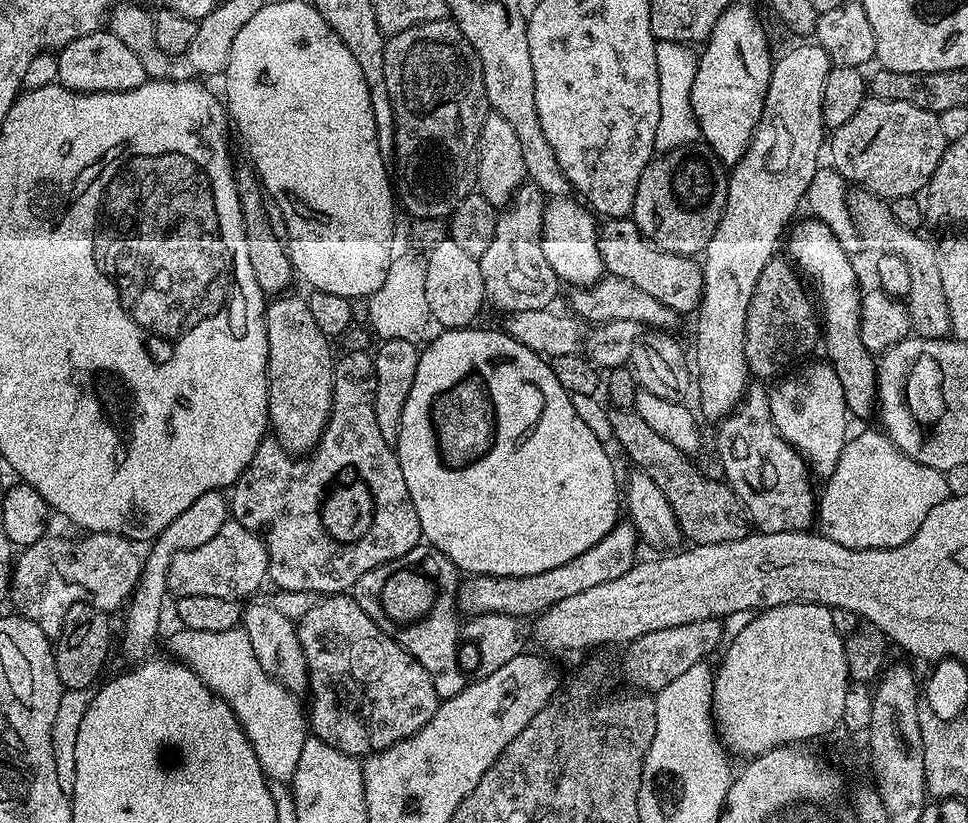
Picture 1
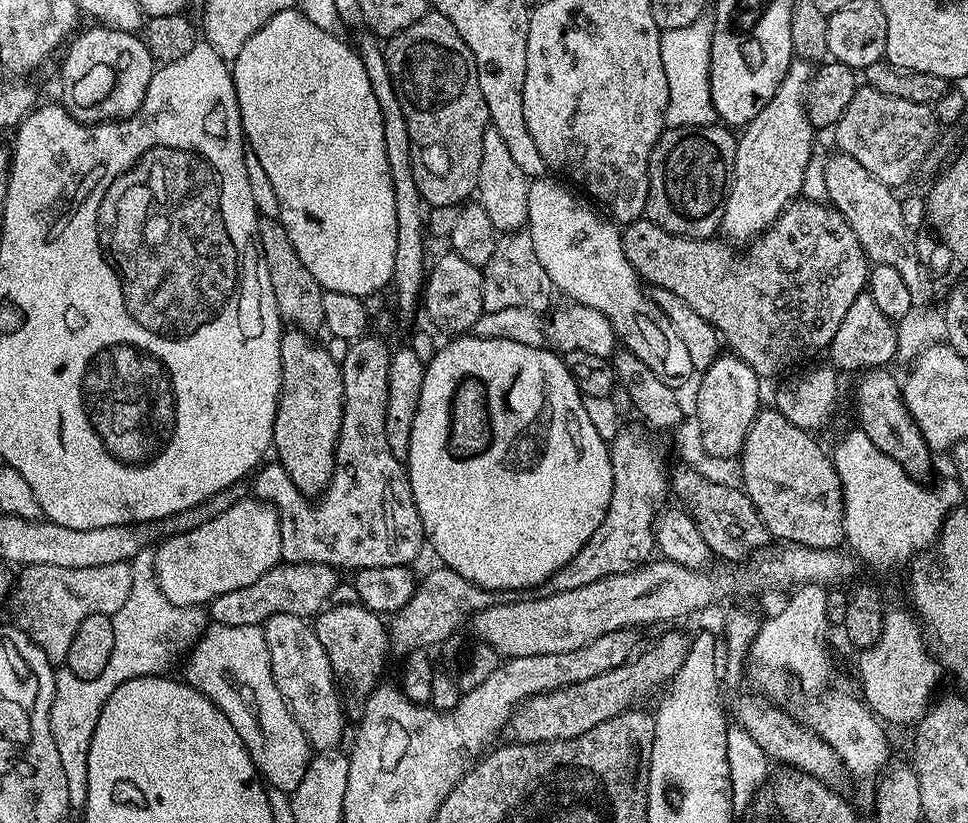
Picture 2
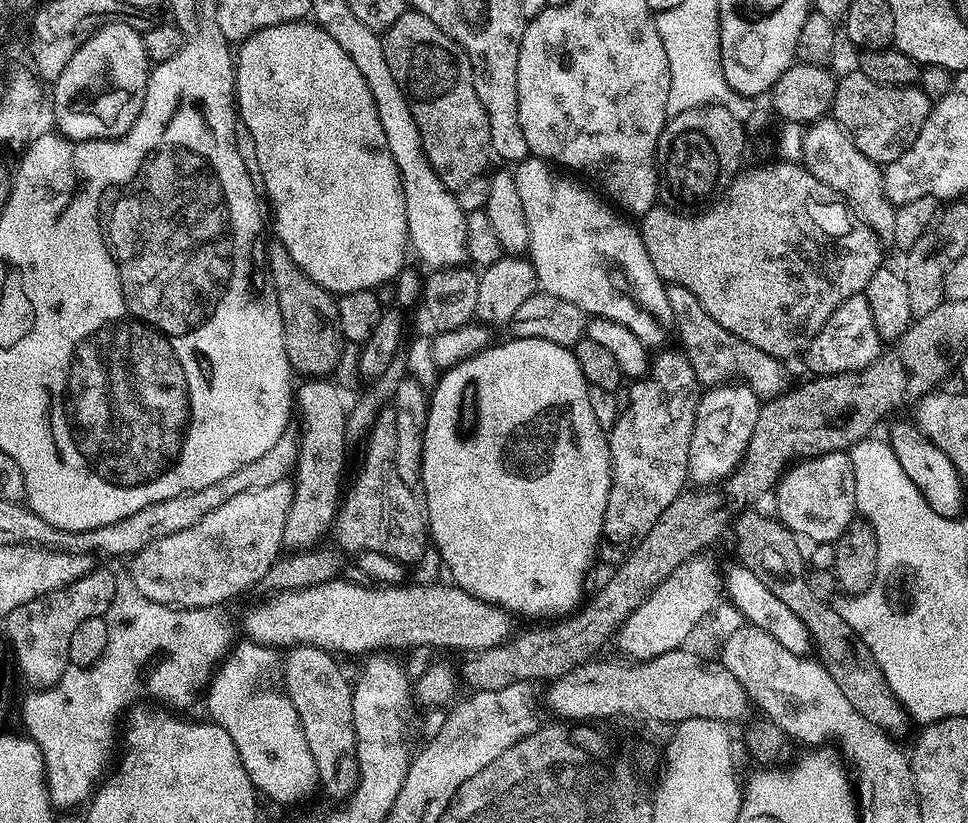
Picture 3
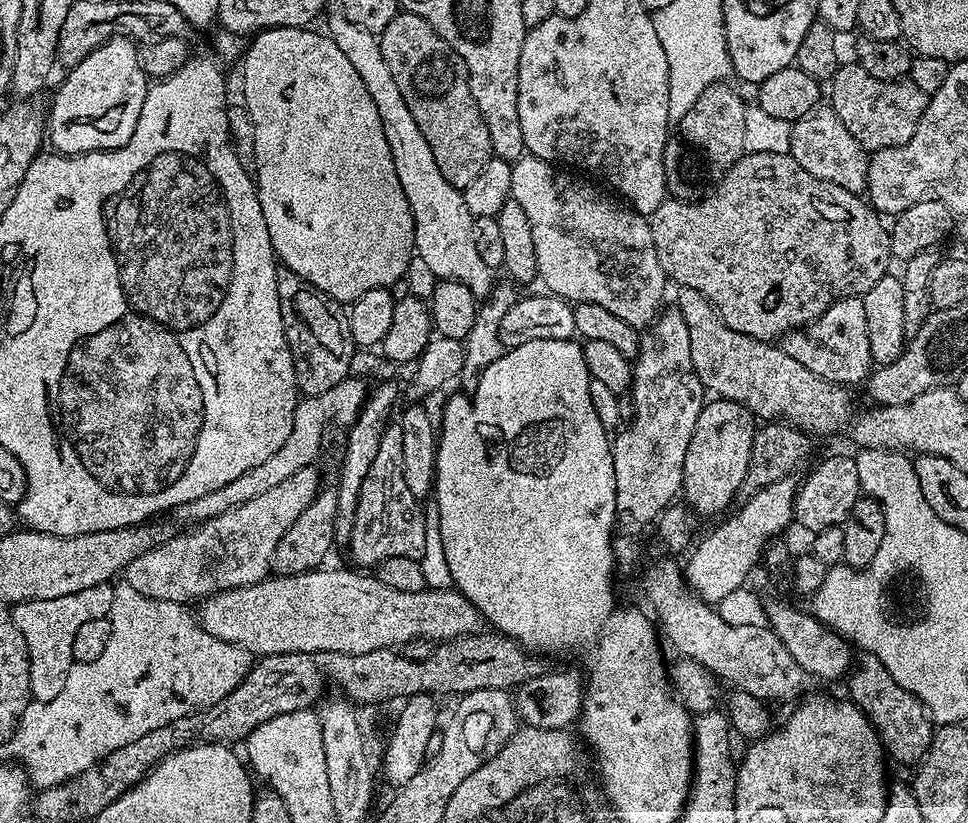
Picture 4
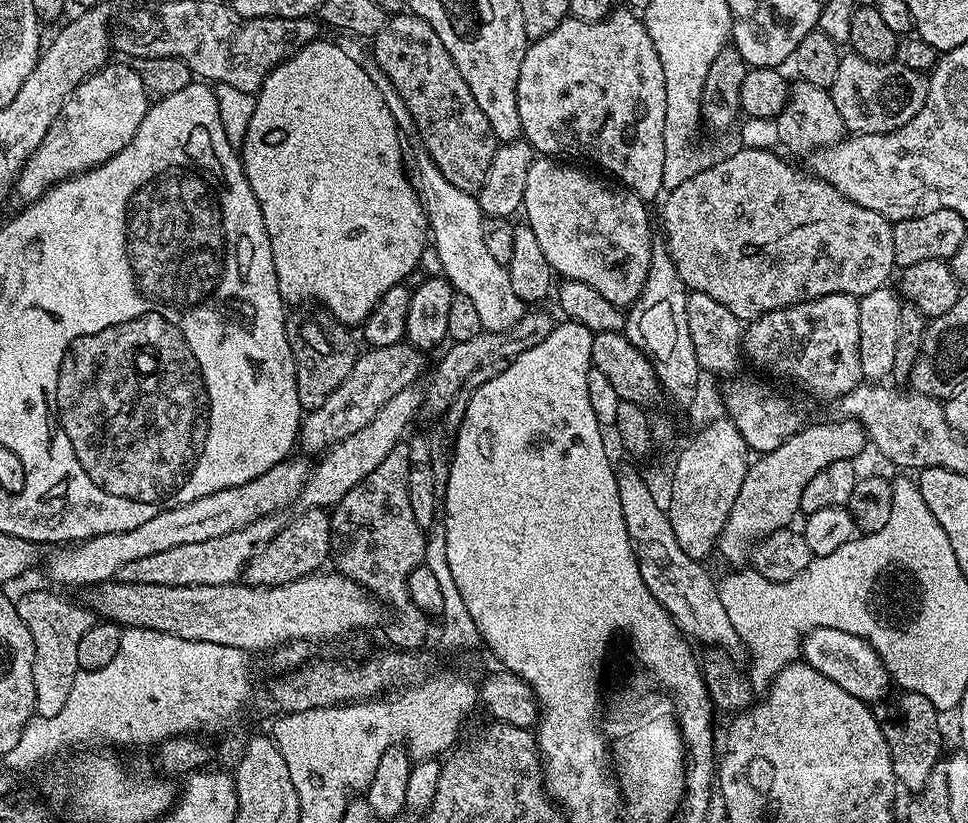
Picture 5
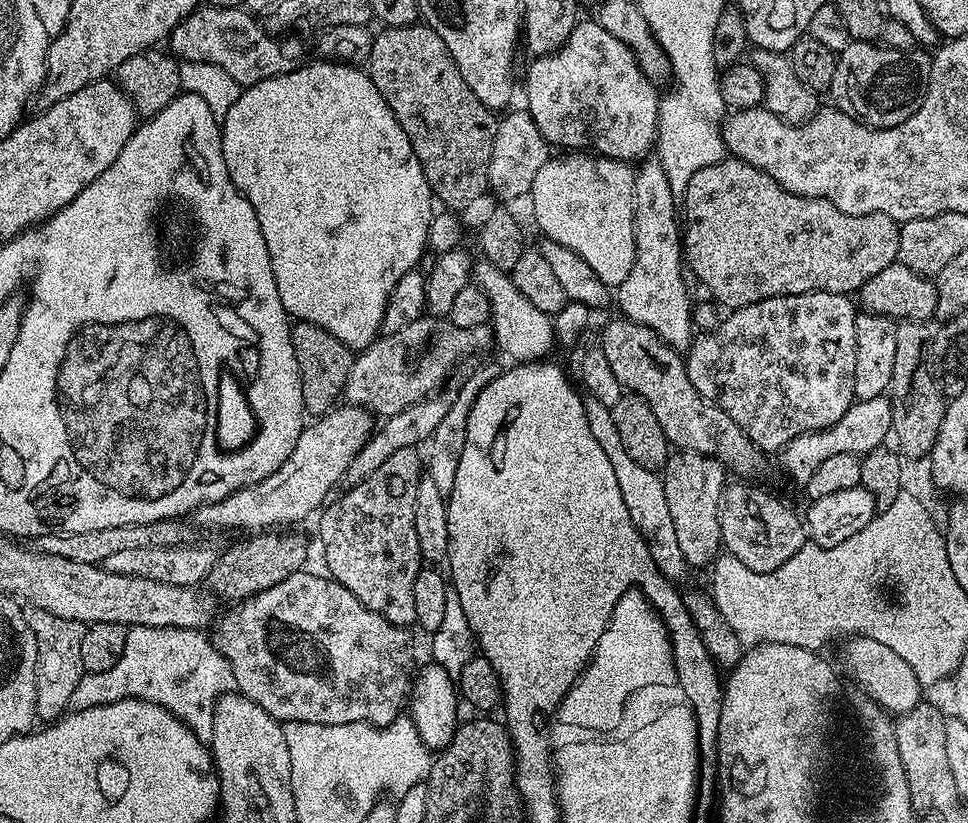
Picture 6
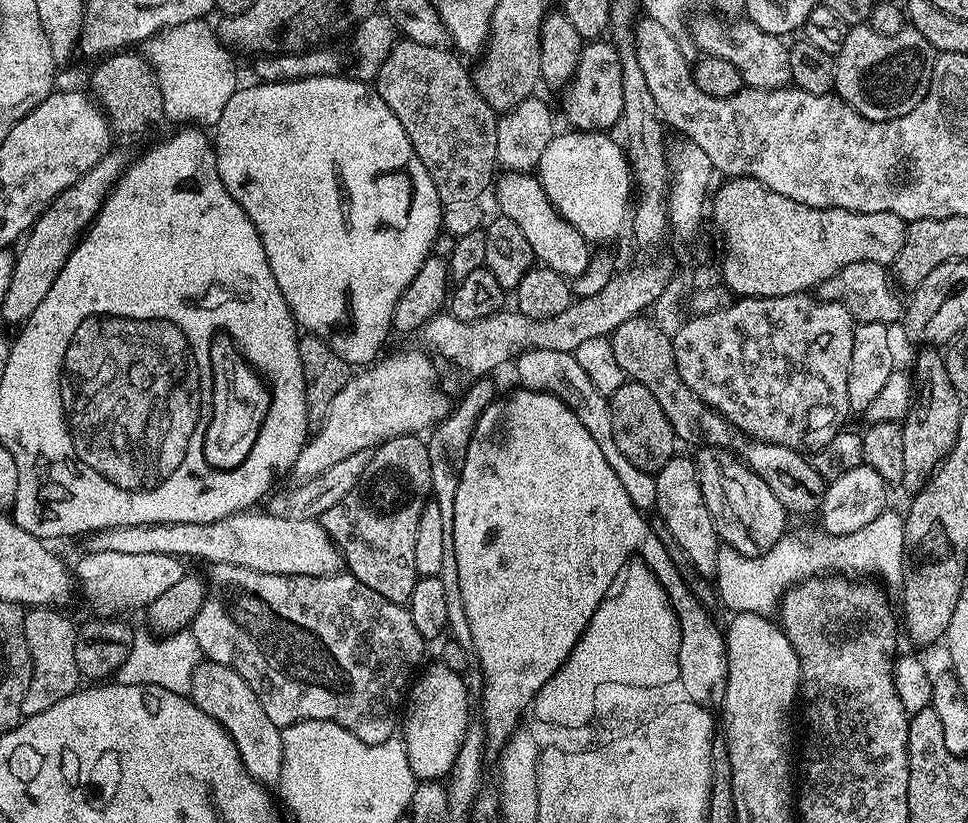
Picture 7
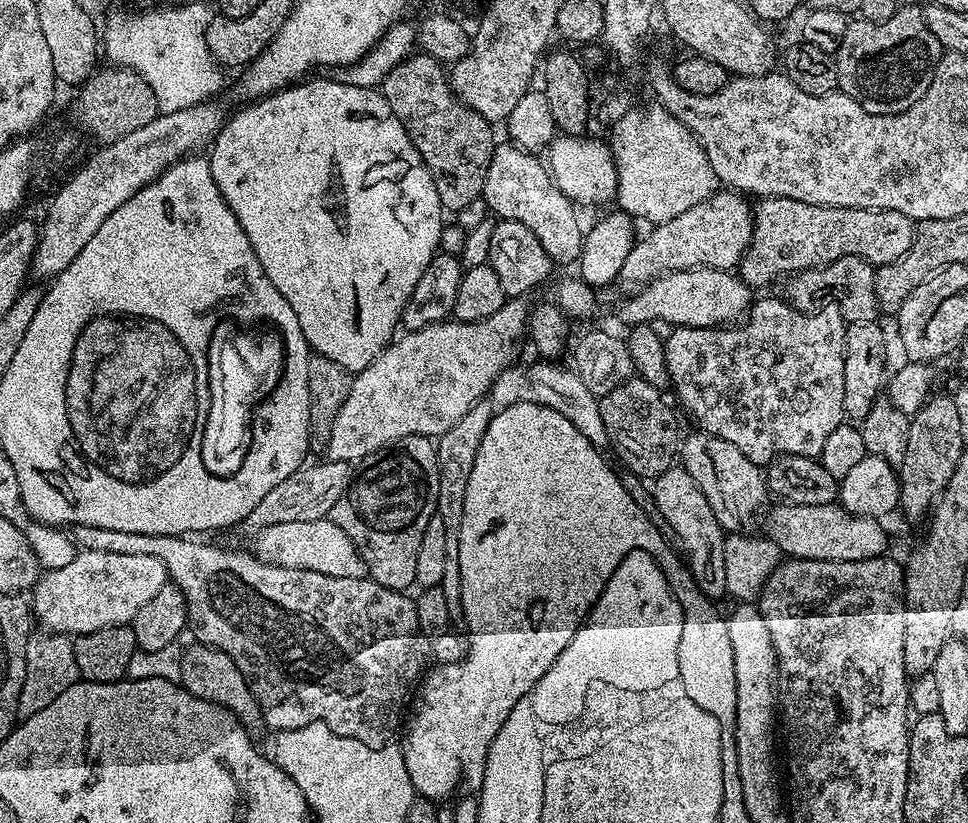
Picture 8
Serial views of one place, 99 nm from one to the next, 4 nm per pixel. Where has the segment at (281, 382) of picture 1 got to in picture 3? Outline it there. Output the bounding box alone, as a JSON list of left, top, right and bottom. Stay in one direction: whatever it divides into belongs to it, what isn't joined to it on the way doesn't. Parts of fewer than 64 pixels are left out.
[284,378,350,550]

